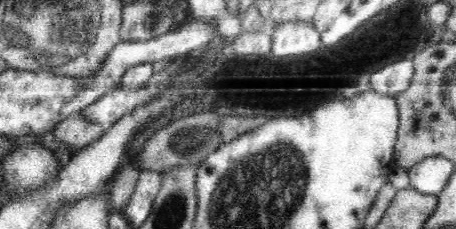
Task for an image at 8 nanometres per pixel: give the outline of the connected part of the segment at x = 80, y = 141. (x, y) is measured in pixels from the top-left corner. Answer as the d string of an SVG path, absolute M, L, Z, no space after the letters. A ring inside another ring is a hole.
M81 111L75 116L69 116L53 129L53 135L57 140L64 140L68 148L81 148L97 140L107 129L107 126L87 121Z

